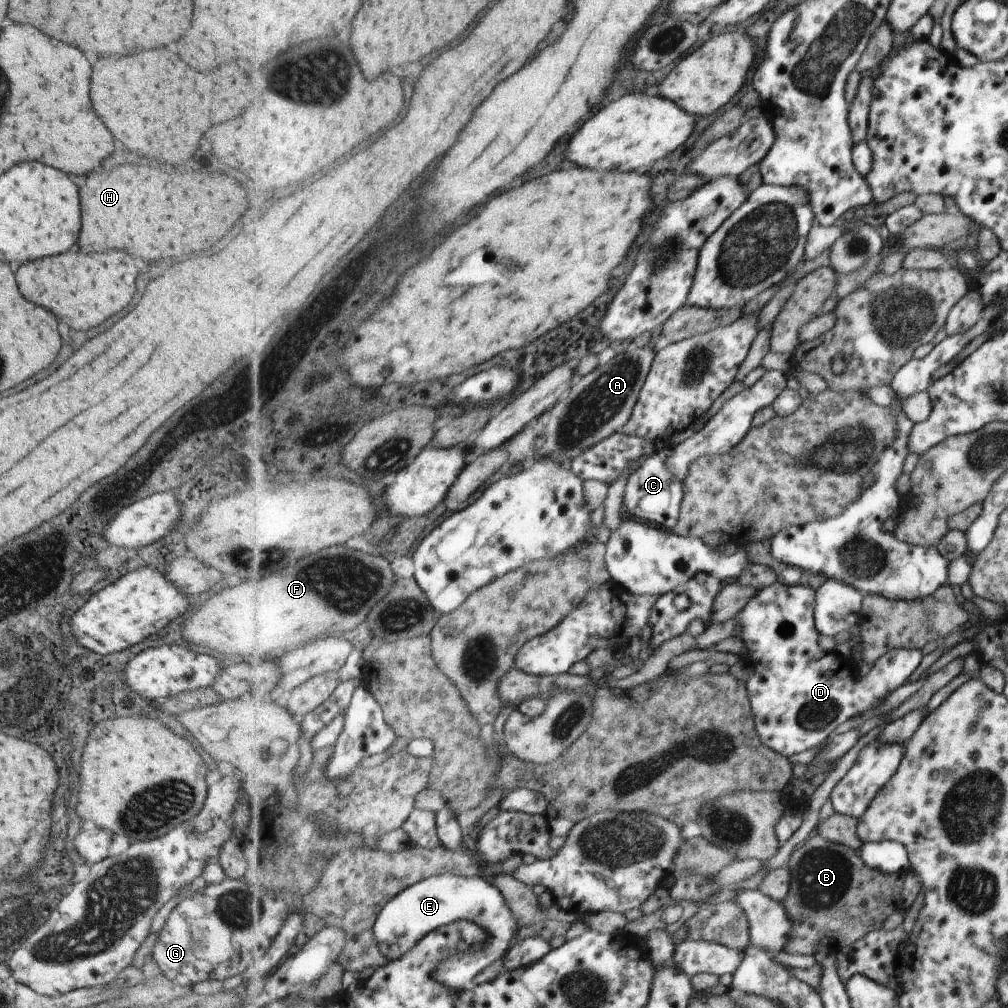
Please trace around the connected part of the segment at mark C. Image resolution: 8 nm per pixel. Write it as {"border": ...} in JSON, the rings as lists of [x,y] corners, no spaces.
{"border":[[[778,370],[767,371],[766,375],[757,384],[747,387],[737,396],[731,397],[729,402],[726,402],[721,407],[721,410],[705,425],[705,428],[700,430],[696,435],[693,435],[687,442],[671,446],[667,444],[659,447],[655,453],[647,458],[637,470],[633,470],[631,476],[629,476],[624,500],[625,515],[673,531],[681,518],[684,486],[690,472],[690,466],[699,457],[705,455],[724,455],[731,452],[752,429],[755,414],[761,409],[771,407],[775,400],[777,400],[777,397],[787,388],[787,382],[789,382],[789,376],[785,372]]]}

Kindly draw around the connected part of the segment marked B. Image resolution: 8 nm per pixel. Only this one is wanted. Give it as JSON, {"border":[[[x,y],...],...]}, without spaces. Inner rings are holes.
{"border":[[[817,834],[801,843],[792,851],[787,866],[790,868],[791,890],[783,902],[794,922],[792,941],[785,952],[813,956],[821,947],[837,952],[841,947],[855,944],[875,929],[881,929],[883,922],[898,910],[903,902],[905,874],[889,875],[870,867],[862,855],[847,845],[842,845]]]}

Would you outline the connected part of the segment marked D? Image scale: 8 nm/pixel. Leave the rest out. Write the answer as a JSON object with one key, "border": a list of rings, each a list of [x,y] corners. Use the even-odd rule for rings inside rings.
{"border":[[[777,580],[760,590],[760,593],[736,617],[742,634],[740,639],[749,649],[747,656],[739,656],[741,659],[739,666],[750,674],[750,682],[746,687],[755,713],[756,729],[767,746],[786,757],[795,757],[825,743],[849,718],[873,708],[877,700],[884,699],[893,690],[903,686],[913,676],[921,660],[919,649],[901,648],[885,654],[872,666],[869,676],[861,680],[855,680],[853,674],[849,676],[847,668],[843,668],[841,672],[831,672],[829,668],[823,670],[821,661],[824,651],[818,641],[820,632],[815,618],[817,593],[818,590],[811,586],[785,585]]]}

